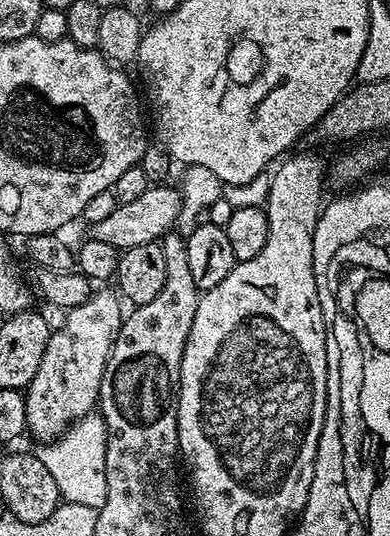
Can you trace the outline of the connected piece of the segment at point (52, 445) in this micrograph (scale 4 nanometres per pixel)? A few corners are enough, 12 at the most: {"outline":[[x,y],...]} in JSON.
{"outline":[[91,413],[36,454],[62,499],[102,507],[106,423]]}

